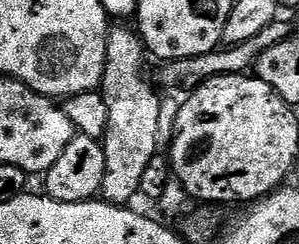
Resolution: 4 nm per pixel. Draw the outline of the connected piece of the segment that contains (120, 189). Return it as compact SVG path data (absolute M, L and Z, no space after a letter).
M114 26L110 29L106 69L102 88L108 106L108 126L102 137L104 150L104 182L101 199L107 204L126 206L130 199L140 192L140 178L154 156L159 155L158 119L164 111L164 104L154 93L155 85L146 81L146 60L148 53L141 36L133 27Z

